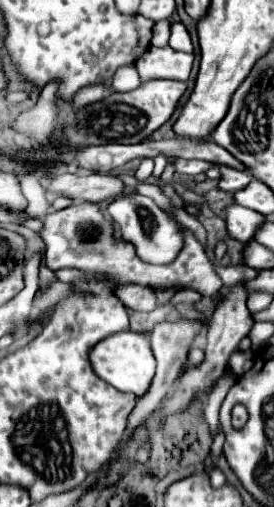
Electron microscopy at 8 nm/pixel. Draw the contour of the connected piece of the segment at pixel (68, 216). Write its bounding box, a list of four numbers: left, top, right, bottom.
[41,203,223,297]

